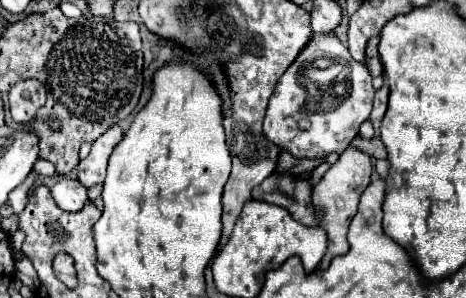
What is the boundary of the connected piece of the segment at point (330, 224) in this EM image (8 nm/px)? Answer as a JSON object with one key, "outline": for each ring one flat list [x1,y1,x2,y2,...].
{"outline":[[348,147,336,165,332,165,326,175,322,177,322,181,314,187,314,195,312,201,316,207,320,207,324,211,320,225,324,227,326,235,328,235,328,251,326,257,320,261,318,269,328,269,330,261,338,255,344,255,348,251,348,241,346,241,346,233,348,233,348,225,352,221,352,217,356,215,358,203,360,203,360,195,364,193,364,189,370,185,370,173,372,173,372,161,366,153]]}

